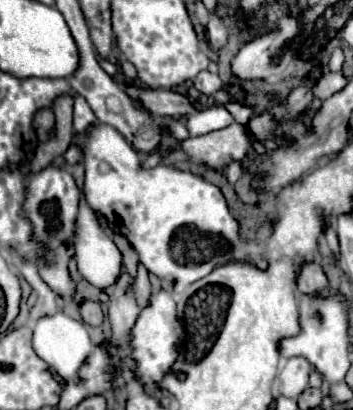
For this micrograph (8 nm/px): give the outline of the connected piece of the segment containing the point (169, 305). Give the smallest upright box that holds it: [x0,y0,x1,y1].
[131,288,181,384]

